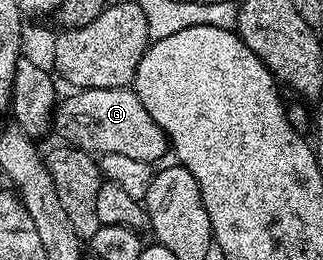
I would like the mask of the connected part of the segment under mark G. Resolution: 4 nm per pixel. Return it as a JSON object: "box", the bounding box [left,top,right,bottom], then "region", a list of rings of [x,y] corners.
{"box":[52,87,170,164],"region":[[[131,87],[73,91],[72,95],[57,103],[52,128],[61,141],[94,156],[120,155],[156,164],[170,150],[167,134],[150,116]]]}

